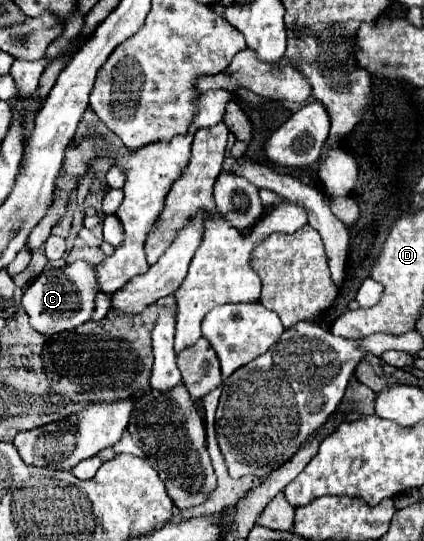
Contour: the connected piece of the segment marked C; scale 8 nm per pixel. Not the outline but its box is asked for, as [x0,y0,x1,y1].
[22,261,98,335]

